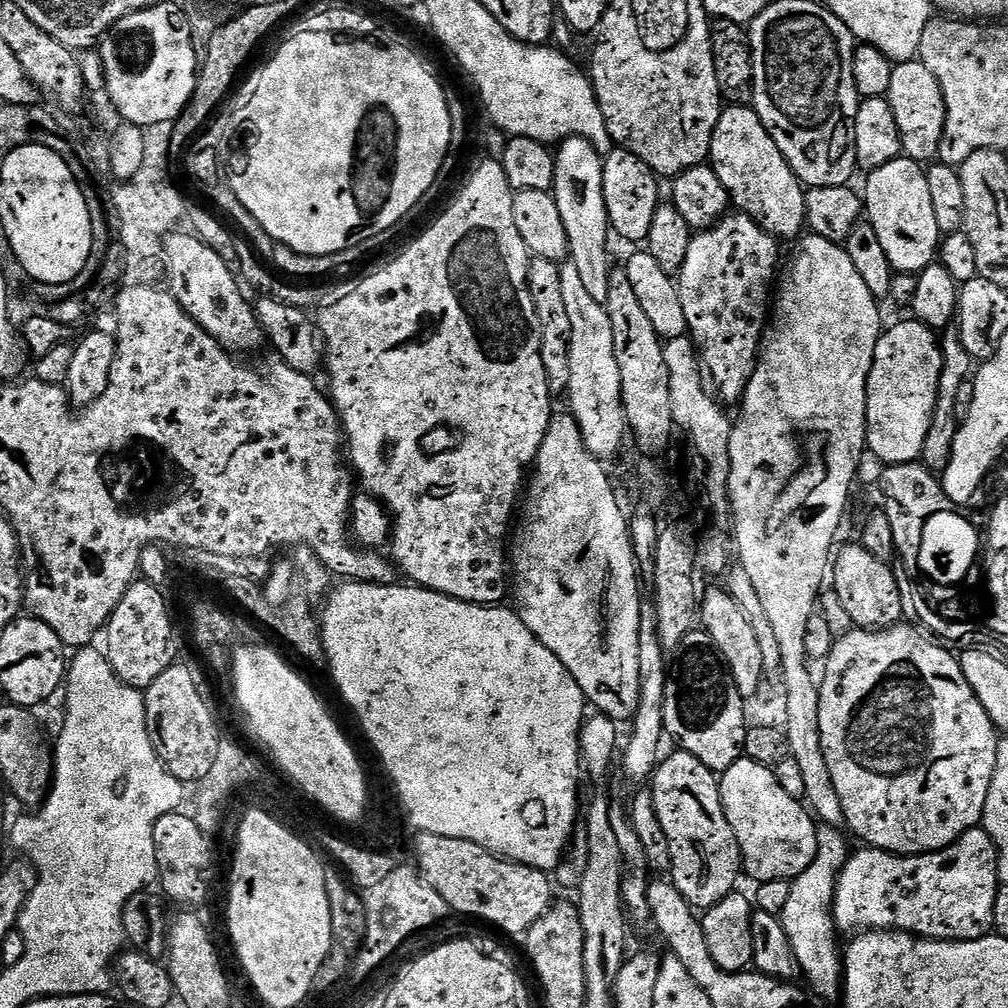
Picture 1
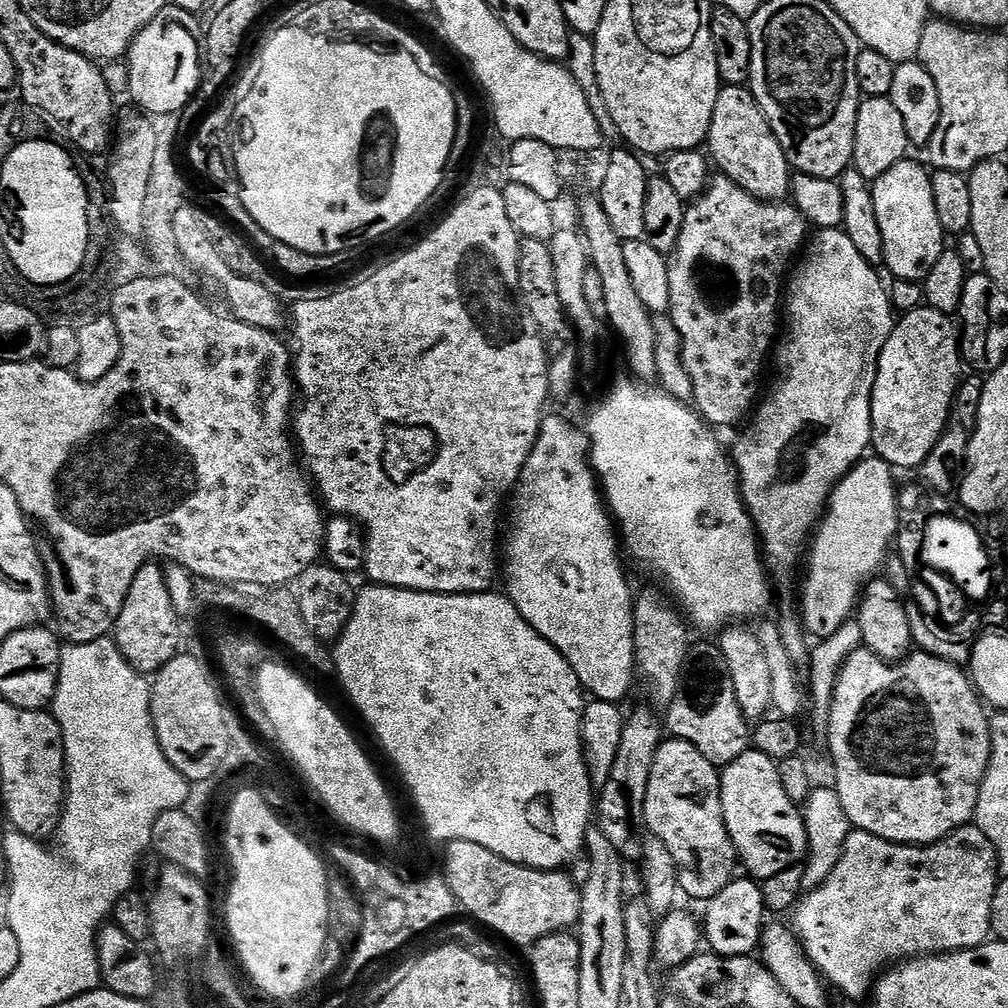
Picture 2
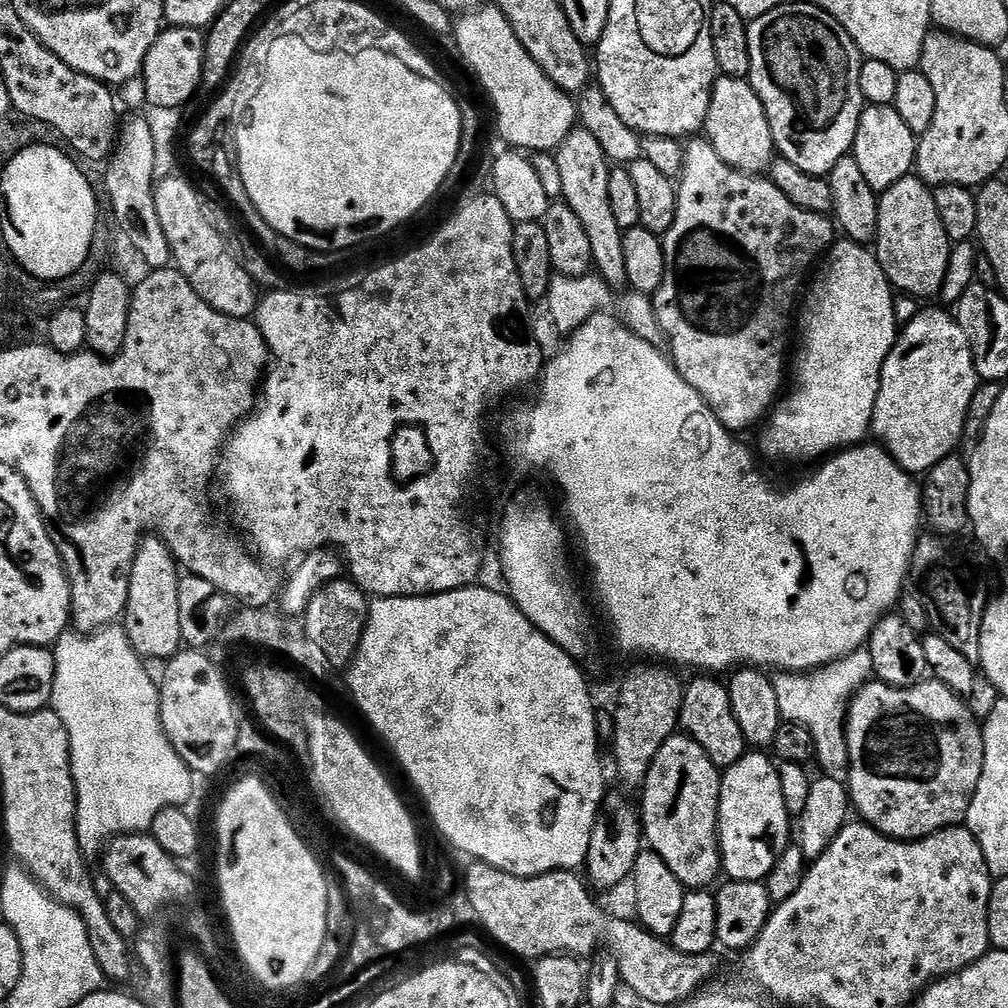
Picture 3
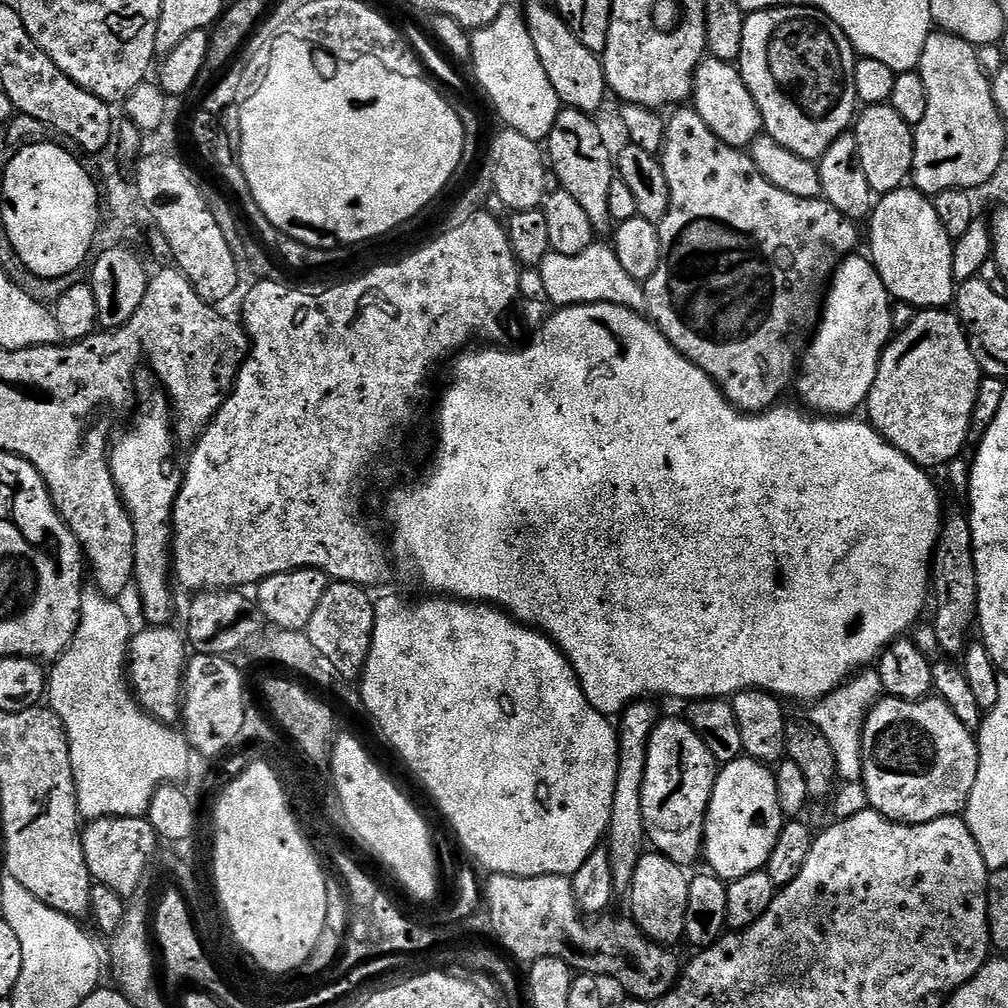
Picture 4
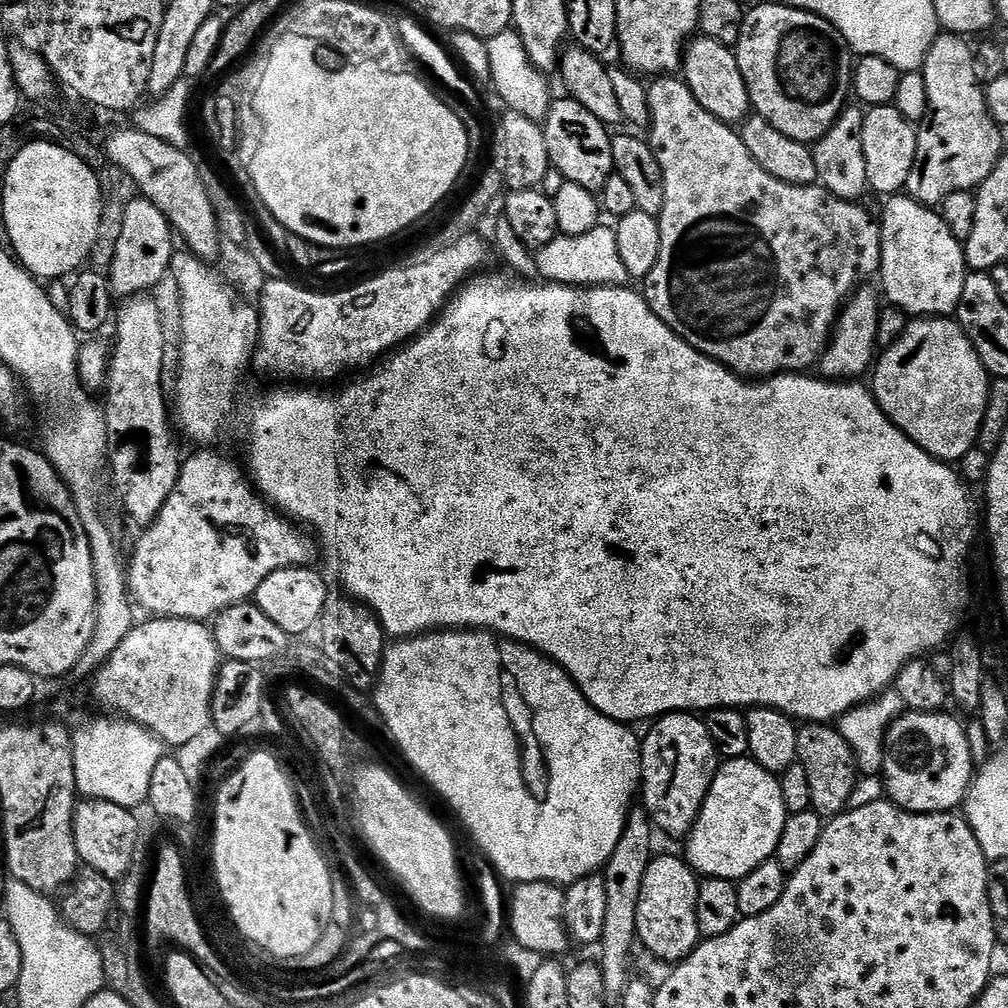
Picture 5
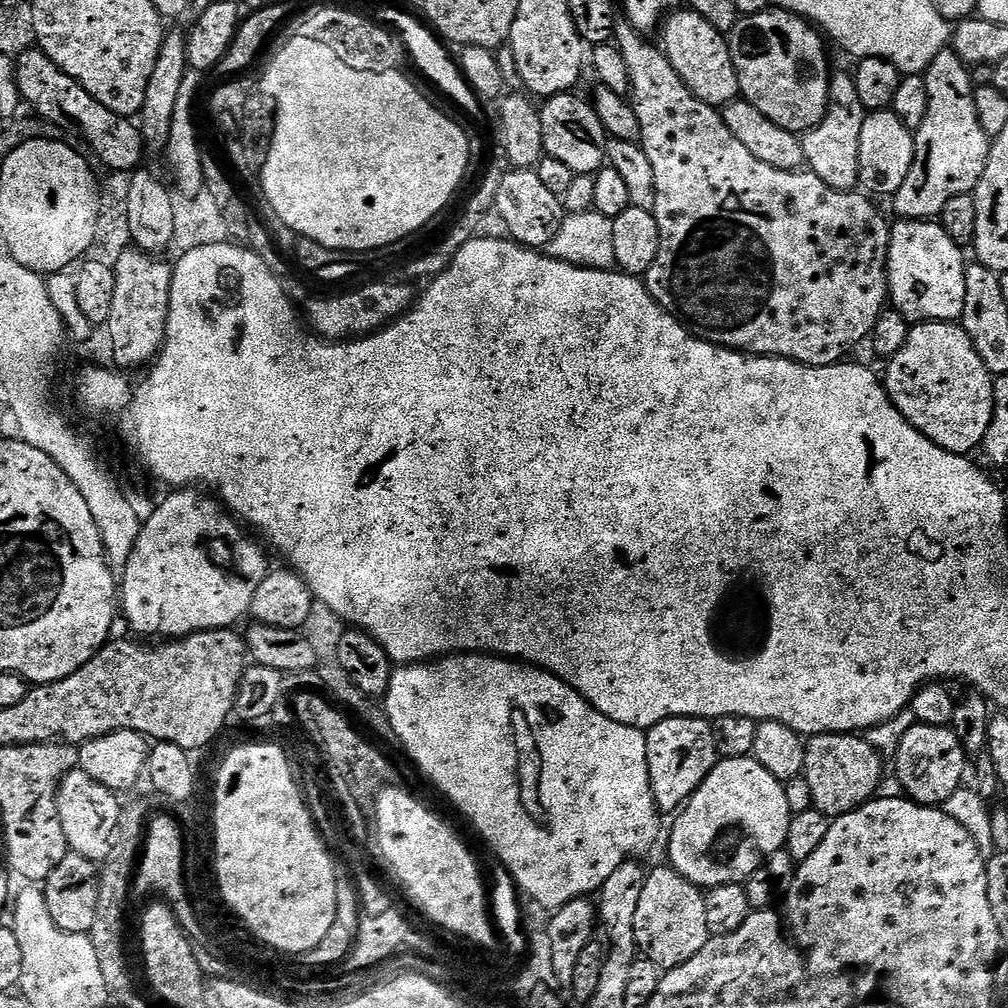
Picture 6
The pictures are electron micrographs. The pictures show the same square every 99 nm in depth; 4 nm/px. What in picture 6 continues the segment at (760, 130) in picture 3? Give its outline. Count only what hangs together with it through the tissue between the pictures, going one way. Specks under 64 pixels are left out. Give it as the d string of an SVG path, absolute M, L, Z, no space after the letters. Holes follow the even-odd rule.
M691 10L673 11L663 21L663 28L662 50L682 82L686 82L686 86L698 99L713 106L723 106L740 96L738 74L734 70L725 33L710 26L710 22L702 18L702 14Z

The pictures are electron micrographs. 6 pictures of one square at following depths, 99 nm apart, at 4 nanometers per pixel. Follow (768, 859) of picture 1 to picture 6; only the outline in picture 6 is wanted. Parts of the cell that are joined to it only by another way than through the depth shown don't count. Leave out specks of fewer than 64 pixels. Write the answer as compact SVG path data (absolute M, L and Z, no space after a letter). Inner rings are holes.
M752 756L721 759L687 804L679 809L675 817L677 820L672 824L672 833L668 836L667 863L701 890L727 884L744 884L754 874L754 870L762 866L767 856L785 847L793 815L790 802L786 802L784 784L776 780L774 774L766 770L766 766L762 766Z

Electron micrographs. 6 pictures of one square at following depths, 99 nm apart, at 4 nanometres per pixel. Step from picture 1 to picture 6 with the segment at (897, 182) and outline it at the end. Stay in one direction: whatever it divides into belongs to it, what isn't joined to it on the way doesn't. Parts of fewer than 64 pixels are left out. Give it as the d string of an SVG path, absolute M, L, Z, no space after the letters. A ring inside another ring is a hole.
M897 219L888 234L888 294L895 311L901 312L910 322L956 322L963 317L966 306L966 259L961 245L946 234L935 219Z

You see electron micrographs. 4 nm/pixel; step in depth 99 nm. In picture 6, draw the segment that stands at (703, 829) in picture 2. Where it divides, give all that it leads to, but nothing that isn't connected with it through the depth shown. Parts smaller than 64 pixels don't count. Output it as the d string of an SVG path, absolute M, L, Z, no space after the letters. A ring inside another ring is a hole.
M665 716L657 719L647 729L646 735L650 786L656 807L664 814L675 813L687 804L718 763L714 730L711 723L702 716Z

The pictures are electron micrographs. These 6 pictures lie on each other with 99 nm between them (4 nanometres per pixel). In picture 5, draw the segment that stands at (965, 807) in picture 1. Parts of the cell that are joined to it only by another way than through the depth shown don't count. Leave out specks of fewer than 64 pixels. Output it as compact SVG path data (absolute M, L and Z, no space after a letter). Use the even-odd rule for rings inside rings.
M905 711L889 724L884 738L884 765L882 779L887 799L907 812L950 812L963 805L968 788L972 784L974 765L967 741L967 730L963 723L947 716L947 711Z

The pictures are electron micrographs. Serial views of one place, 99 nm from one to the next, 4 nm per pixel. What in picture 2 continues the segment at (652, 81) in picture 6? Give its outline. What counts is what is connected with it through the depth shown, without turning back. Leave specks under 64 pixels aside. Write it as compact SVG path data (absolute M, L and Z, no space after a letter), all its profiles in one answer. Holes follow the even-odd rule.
M720 174L717 177L717 180L715 177L709 183L704 193L695 202L687 205L684 213L682 234L678 238L678 246L671 252L668 261L668 269L670 270L670 306L668 312L678 330L678 334L681 335L681 357L684 360L686 372L690 376L690 382L693 383L692 400L694 401L694 408L713 429L721 430L720 428L734 427L748 411L749 415L757 407L758 397L761 395L760 375L764 372L764 359L767 356L769 359L770 353L778 340L776 327L779 324L781 327L782 324L782 280L780 284L780 276L785 275L784 277L787 277L794 261L801 255L802 249L810 236L810 225L805 220L804 215L791 203L756 200L749 192L737 186L729 176Z

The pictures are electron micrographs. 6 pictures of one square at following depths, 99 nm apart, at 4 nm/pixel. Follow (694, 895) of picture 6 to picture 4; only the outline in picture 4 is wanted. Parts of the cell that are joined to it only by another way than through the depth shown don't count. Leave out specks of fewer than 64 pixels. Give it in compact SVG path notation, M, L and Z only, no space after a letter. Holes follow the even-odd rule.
M645 851L638 862L638 870L632 879L630 895L632 895L631 919L644 931L644 935L655 940L657 944L676 946L684 940L686 930L686 906L690 898L690 879L685 865L675 864L661 852Z

